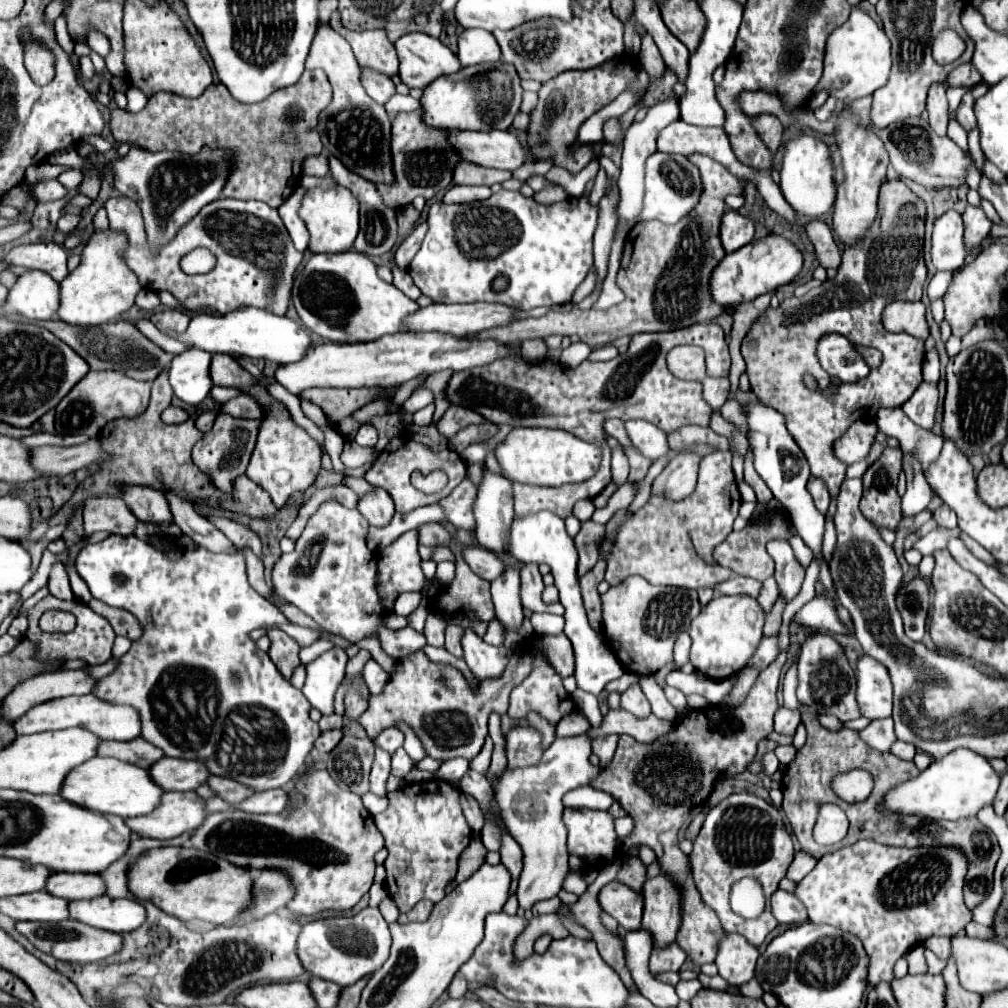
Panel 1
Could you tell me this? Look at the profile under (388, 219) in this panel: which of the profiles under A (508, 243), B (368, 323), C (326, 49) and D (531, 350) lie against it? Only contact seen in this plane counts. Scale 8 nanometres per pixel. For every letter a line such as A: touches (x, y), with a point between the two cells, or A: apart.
A: apart
B: touches (364, 254)
C: touches (351, 170)
D: apart

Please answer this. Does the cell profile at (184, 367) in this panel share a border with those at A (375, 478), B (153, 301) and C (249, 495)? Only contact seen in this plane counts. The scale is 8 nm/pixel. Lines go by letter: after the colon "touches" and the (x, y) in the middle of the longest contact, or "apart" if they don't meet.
A: apart
B: apart
C: touches (169, 383)

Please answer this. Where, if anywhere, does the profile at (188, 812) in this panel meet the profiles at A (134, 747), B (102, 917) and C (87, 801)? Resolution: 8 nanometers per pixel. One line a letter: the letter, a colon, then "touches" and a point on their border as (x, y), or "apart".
A: apart
B: apart
C: touches (149, 812)

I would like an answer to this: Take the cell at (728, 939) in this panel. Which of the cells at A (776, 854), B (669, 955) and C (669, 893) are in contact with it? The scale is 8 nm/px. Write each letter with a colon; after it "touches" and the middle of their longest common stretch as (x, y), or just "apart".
A: touches (744, 938)
B: apart
C: apart

